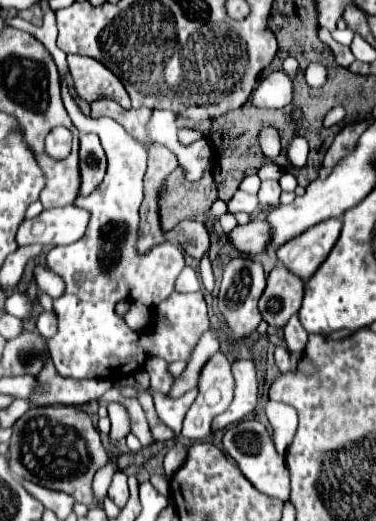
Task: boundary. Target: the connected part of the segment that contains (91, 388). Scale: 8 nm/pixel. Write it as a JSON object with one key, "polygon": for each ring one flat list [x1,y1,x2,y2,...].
{"polygon":[[49,360,47,366,41,370,37,380,41,382,41,392,35,392,29,402,33,406,45,406,45,404,63,404,63,406,83,406,93,400,97,400,103,392,111,388,109,380,73,380,63,378,53,368,53,362]]}

